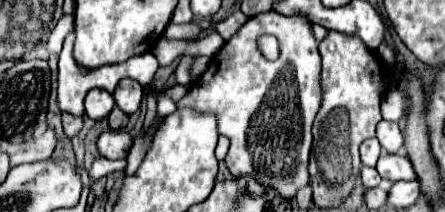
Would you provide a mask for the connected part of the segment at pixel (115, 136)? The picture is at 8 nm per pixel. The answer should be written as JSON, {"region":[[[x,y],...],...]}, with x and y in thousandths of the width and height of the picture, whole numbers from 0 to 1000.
{"region":[[[240,613],[222,642],[218,660],[218,698],[222,698],[222,726],[245,745],[245,755],[267,755],[267,745],[281,745],[290,698],[299,689],[299,660],[308,642],[317,642],[317,623],[308,632],[294,632],[294,623],[276,623],[276,613]]]}

